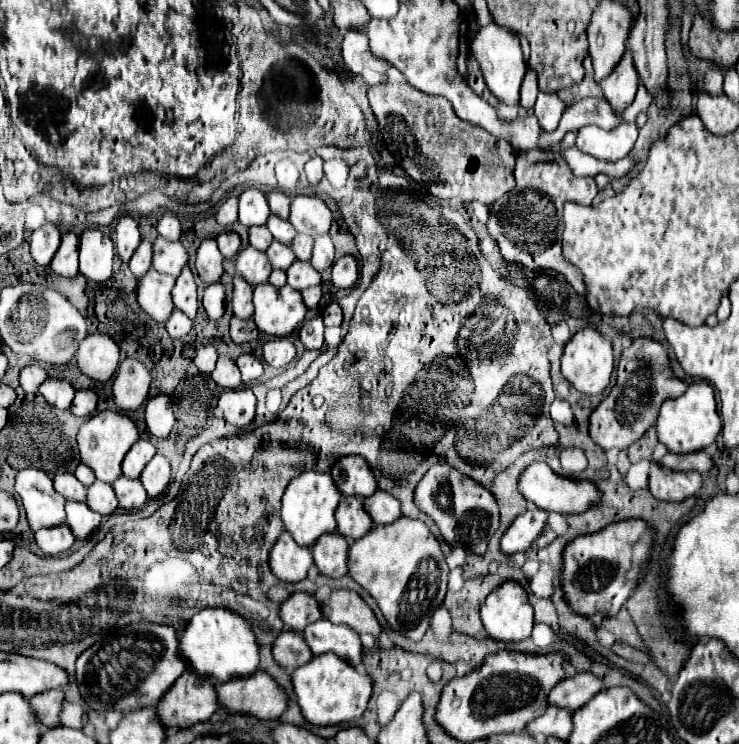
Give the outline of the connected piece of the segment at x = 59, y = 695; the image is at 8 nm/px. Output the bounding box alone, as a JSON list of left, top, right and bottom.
[31,689,63,727]

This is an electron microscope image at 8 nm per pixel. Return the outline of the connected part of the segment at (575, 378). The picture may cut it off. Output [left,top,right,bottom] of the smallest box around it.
[561,327,613,395]

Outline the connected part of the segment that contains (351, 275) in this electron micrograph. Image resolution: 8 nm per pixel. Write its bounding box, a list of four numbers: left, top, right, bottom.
[331,255,357,289]

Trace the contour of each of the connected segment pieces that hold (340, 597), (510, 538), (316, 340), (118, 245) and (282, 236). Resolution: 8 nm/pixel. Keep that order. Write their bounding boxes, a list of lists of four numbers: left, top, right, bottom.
[[319,589,381,637],[499,507,547,555],[299,317,323,349],[115,215,141,263],[267,215,295,245]]

